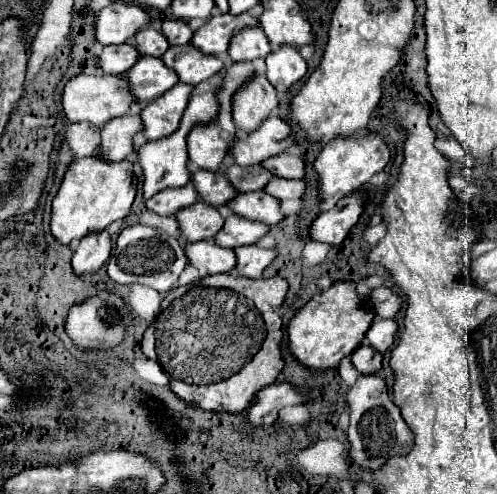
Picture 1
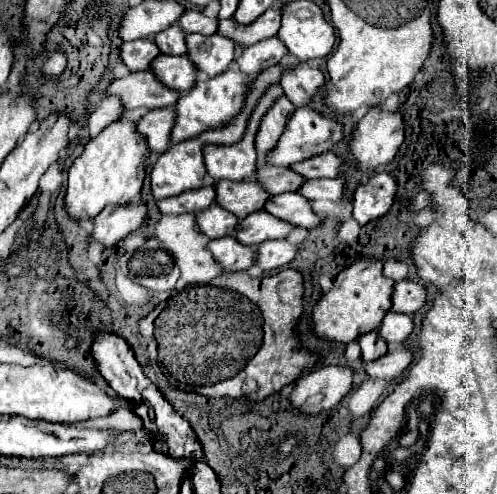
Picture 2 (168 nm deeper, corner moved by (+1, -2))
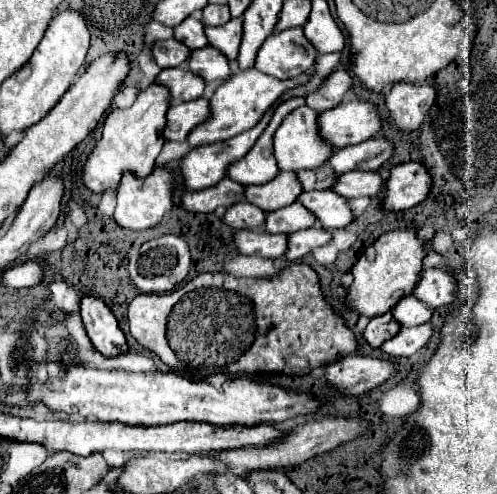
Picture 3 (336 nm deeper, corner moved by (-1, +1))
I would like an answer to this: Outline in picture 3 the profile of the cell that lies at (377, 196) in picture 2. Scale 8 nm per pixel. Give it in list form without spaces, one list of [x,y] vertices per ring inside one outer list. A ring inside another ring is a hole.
[[[406,162],[392,168],[386,180],[386,196],[382,198],[384,210],[406,210],[420,204],[430,192],[432,178],[422,162]]]

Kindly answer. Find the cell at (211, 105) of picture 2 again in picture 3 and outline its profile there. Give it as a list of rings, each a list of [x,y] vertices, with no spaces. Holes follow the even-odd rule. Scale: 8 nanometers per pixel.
[[[252,68],[250,72],[238,72],[234,74],[230,80],[226,80],[216,92],[214,96],[210,98],[210,122],[206,124],[200,124],[198,128],[194,128],[188,136],[188,144],[192,148],[198,148],[198,146],[206,146],[206,144],[214,144],[214,142],[222,142],[222,140],[228,140],[240,132],[246,132],[250,128],[254,128],[264,112],[290,88],[296,88],[296,86],[304,86],[308,80],[310,80],[312,72],[304,72],[302,76],[296,76],[296,78],[290,78],[290,80],[274,80],[272,76],[264,76],[262,72],[258,72],[256,68]]]

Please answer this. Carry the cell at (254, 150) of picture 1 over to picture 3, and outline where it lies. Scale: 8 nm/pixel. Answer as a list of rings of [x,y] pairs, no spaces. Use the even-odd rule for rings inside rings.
[[[348,100],[338,108],[320,114],[318,118],[322,138],[334,148],[358,144],[382,130],[382,116],[378,108],[366,100]]]

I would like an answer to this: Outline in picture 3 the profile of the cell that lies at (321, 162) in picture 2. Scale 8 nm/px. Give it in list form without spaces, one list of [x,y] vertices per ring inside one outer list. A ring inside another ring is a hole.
[[[370,138],[356,146],[346,146],[334,152],[330,166],[340,174],[352,170],[378,170],[394,154],[394,144],[386,138]]]

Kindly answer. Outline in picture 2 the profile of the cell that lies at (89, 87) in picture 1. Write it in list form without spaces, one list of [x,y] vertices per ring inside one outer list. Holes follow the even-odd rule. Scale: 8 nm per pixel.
[[[150,71],[130,73],[122,79],[114,79],[108,85],[106,95],[118,97],[124,111],[146,107],[146,109],[162,109],[176,103],[180,97],[178,91],[164,87]]]

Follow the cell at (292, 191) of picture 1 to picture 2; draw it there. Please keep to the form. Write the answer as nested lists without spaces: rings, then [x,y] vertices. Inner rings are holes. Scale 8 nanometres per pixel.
[[[312,179],[312,181],[304,181],[296,193],[306,197],[308,201],[314,201],[314,199],[340,201],[342,187],[344,187],[342,179]]]

